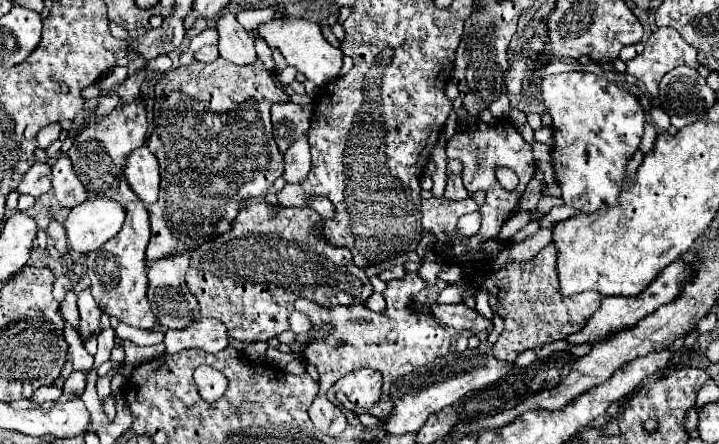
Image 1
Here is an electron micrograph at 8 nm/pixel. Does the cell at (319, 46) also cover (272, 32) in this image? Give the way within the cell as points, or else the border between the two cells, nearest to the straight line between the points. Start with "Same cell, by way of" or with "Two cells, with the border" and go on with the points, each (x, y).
Same cell, by way of (296, 43)

